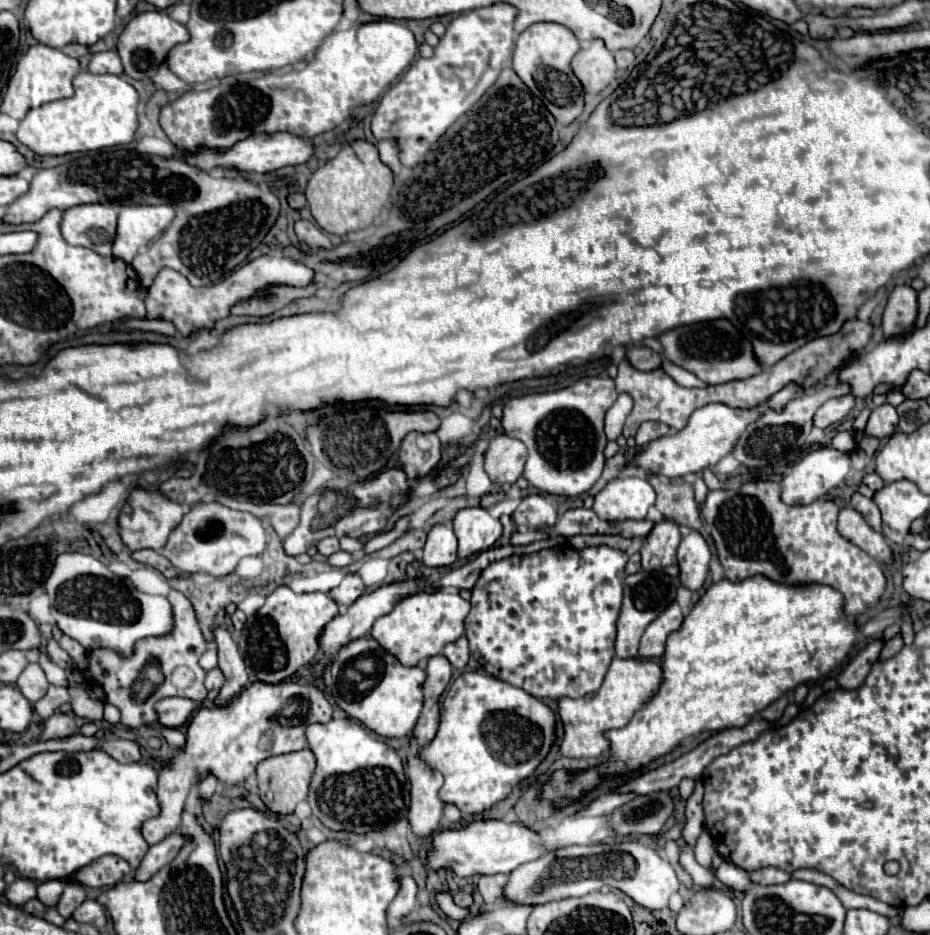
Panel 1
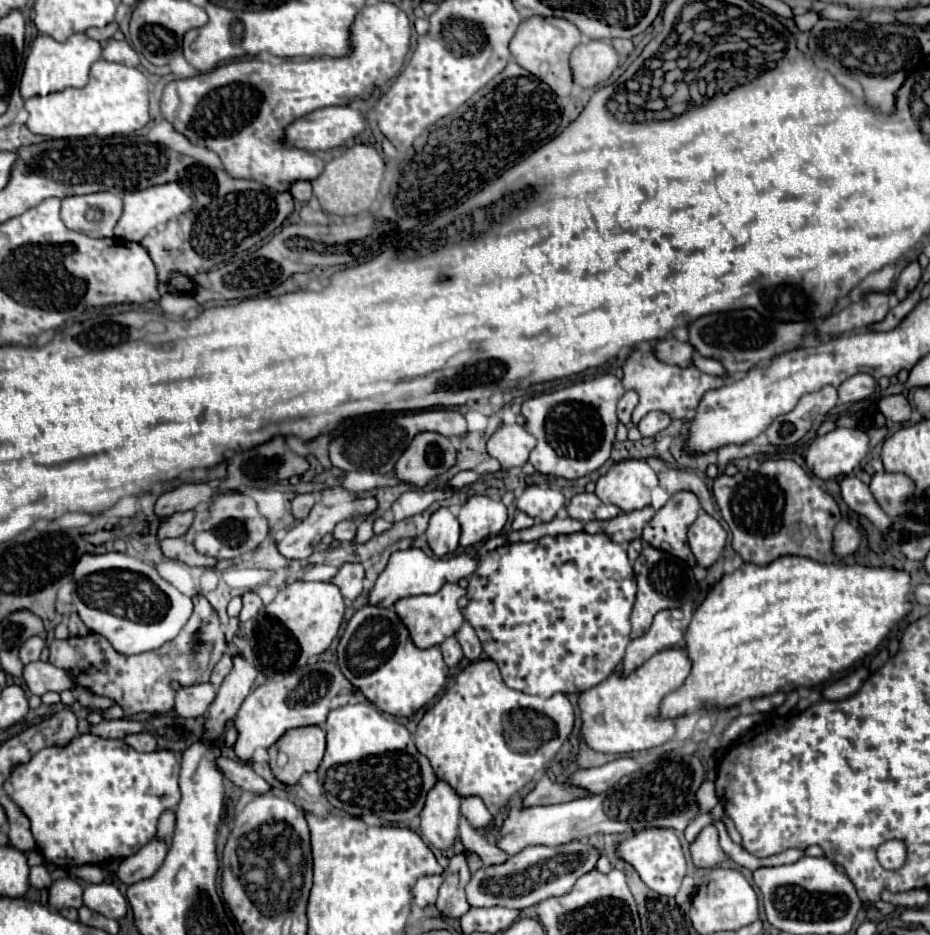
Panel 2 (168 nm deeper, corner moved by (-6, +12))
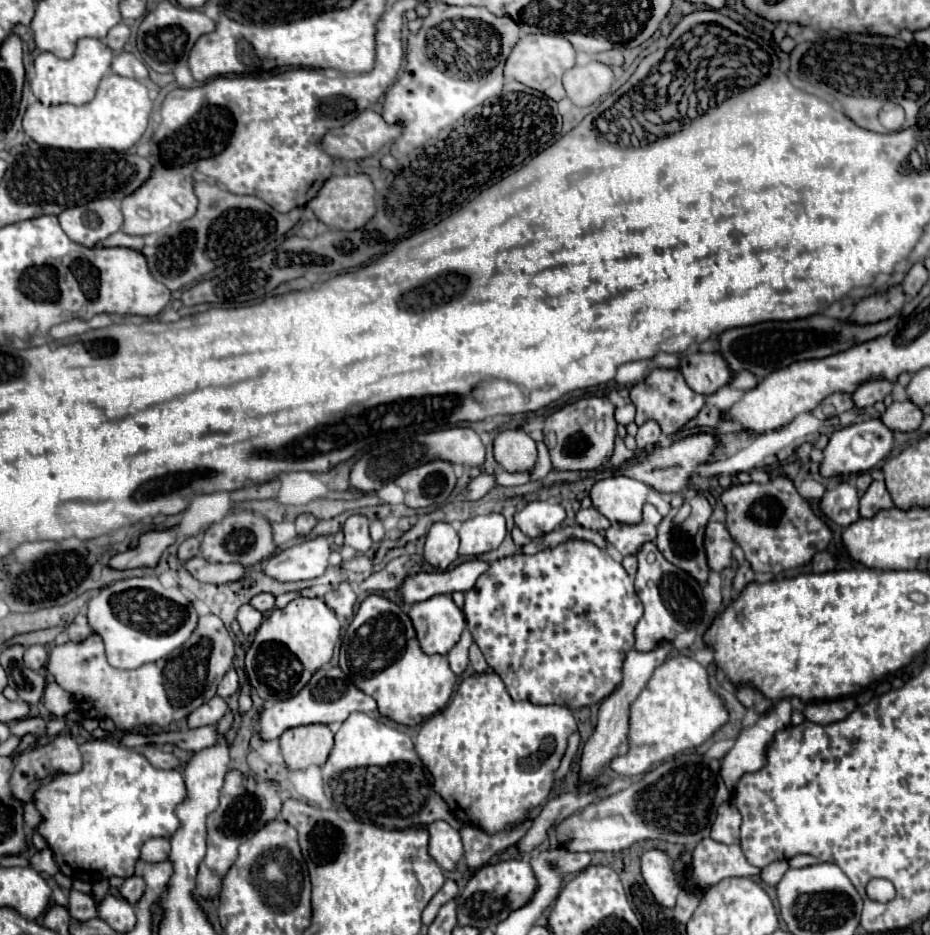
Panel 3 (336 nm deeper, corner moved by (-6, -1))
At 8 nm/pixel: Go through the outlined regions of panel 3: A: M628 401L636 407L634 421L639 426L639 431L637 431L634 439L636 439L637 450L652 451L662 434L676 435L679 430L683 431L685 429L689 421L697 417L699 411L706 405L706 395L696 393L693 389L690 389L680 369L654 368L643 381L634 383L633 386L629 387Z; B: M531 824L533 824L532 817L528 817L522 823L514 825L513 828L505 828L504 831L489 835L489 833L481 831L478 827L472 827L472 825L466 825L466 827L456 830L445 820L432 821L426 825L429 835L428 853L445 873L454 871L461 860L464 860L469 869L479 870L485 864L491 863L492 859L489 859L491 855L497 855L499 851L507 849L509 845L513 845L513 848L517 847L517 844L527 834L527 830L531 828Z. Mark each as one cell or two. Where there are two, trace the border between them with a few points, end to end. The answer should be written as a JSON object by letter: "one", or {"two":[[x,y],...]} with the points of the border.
{"A":{"two":[[639,426],[651,419],[657,423],[662,433]]},"B":{"two":[[459,830],[463,847],[463,859]]}}

